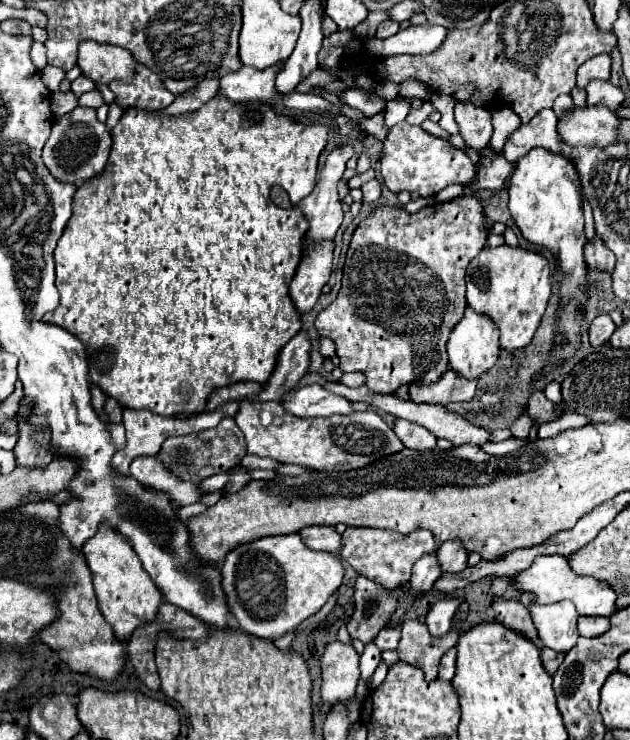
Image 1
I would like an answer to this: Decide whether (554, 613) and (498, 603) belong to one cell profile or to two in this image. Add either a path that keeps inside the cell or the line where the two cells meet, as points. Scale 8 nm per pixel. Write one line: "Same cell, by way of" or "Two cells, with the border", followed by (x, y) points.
Two cells, with the border (517, 599), (520, 604), (524, 605), (524, 608), (529, 610), (543, 647)

